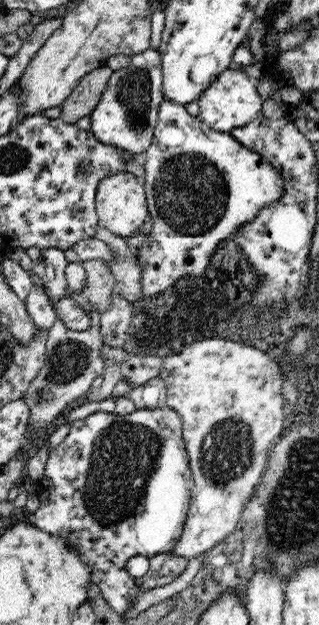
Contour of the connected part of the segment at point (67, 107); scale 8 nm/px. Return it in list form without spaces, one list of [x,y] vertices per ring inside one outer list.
[[[102,65],[85,75],[61,105],[60,119],[78,124],[81,118],[90,116],[101,101],[113,73],[109,67]]]

